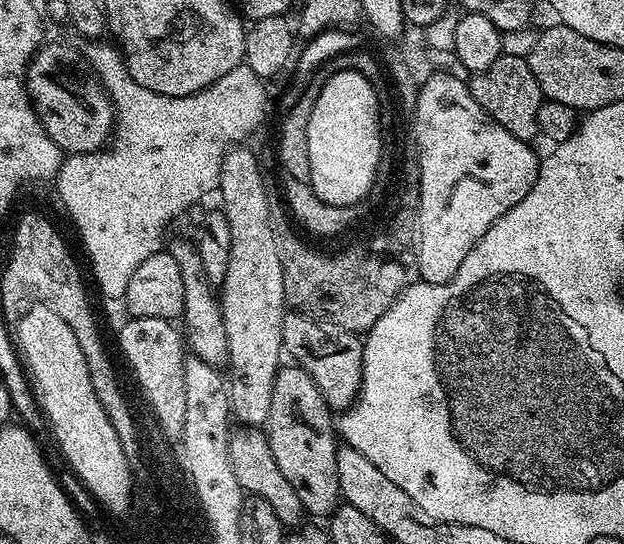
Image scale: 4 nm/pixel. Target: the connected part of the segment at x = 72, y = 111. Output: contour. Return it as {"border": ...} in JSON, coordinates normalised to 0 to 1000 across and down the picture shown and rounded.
{"border":[[[74,75],[46,114],[46,125],[40,132],[40,164],[46,169],[46,186],[53,189],[75,250],[82,250],[82,257],[88,257],[88,265],[95,265],[101,279],[146,283],[170,267],[184,232],[184,204],[173,165],[155,145],[155,134],[143,123],[143,114],[128,90],[115,92],[98,77]]]}

